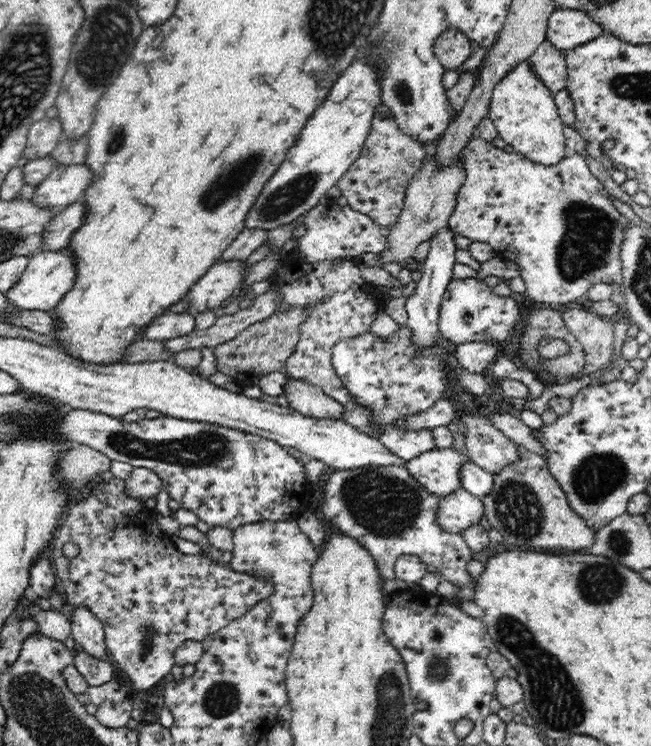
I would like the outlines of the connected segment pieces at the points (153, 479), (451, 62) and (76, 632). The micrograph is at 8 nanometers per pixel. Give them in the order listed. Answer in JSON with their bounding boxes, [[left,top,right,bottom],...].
[[124,467,163,505],[434,29,472,71],[67,607,111,662]]

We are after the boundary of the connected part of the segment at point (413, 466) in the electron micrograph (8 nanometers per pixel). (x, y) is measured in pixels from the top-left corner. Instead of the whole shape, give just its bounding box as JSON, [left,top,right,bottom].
[405,448,468,497]

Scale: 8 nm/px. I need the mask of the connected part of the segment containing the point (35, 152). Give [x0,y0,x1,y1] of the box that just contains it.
[23,116,62,160]

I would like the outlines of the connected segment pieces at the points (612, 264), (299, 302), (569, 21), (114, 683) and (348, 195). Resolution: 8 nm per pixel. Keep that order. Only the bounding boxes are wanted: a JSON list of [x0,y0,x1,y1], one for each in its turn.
[[449,135,631,305],[266,249,381,407],[547,7,605,52],[87,678,135,728],[337,105,426,230]]

